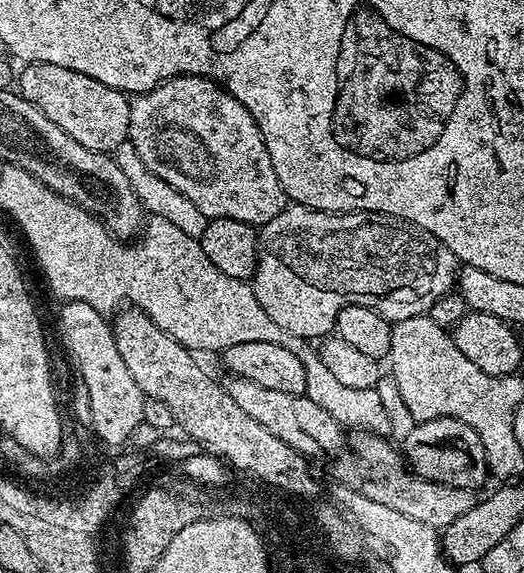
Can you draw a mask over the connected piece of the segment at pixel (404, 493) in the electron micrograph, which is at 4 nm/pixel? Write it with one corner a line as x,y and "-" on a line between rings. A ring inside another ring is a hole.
362,431
358,436
361,437
357,440
354,452
346,451
336,457
337,468
341,471
340,483
344,487
367,494
371,502
383,502
383,506
391,506
391,510
399,510
402,514
438,530
451,526
455,518
460,518
467,514
467,510
471,510
475,503
474,489
456,488
424,480
413,473
413,469
405,463
404,455
386,437
369,431

